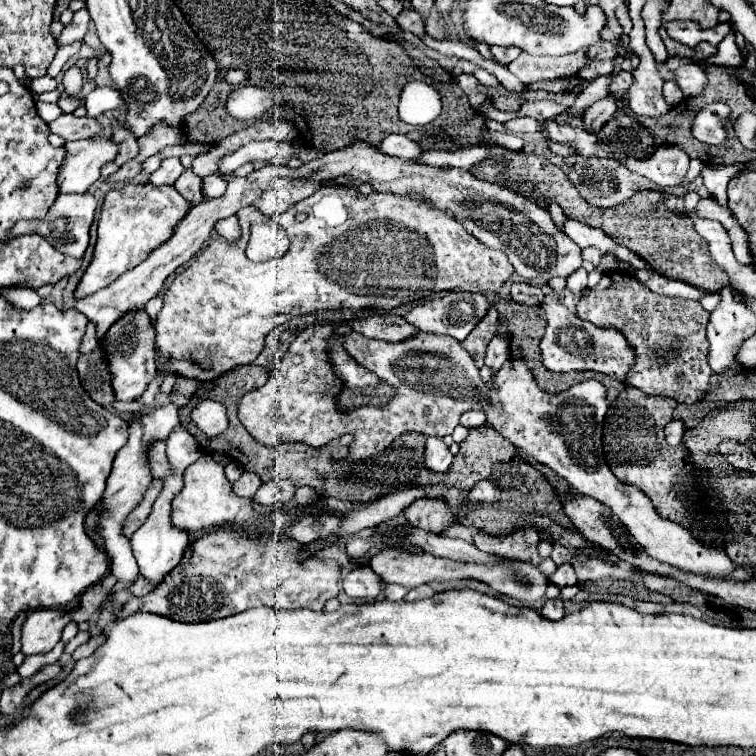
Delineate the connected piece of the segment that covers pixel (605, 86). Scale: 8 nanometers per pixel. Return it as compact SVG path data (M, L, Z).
M617 64L615 70L613 70L611 74L607 74L607 76L599 76L599 78L595 78L591 84L587 84L585 90L577 96L575 104L573 104L569 110L585 112L585 110L591 108L597 100L603 100L605 96L609 96L609 84L611 84L611 78L613 78L613 74L617 74L617 72L621 72L621 70L623 70L623 68Z

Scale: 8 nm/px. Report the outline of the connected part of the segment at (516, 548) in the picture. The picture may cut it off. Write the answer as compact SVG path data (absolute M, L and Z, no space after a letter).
M523 528L509 536L489 536L483 532L476 532L473 535L473 543L479 550L489 552L489 554L499 554L499 556L531 562L533 566L541 568L541 572L545 572L545 574L553 574L557 570L557 566L551 558L543 560L539 556L539 552L537 552L539 534L533 528Z

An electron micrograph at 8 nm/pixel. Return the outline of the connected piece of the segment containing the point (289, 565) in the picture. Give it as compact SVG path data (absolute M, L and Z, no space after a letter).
M221 528L193 542L185 550L181 564L173 568L153 592L141 598L131 598L119 616L125 618L127 614L143 610L179 622L199 622L233 616L255 606L323 610L323 604L339 594L339 570L339 564L333 560L303 556L301 544L285 536L265 536L261 544L239 536L237 530Z

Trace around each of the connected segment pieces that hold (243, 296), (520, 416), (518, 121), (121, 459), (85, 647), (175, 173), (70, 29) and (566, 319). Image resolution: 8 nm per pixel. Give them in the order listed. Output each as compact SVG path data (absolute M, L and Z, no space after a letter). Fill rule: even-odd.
M323 186L277 218L291 244L285 256L267 262L249 260L245 256L245 248L251 224L265 222L269 216L247 206L237 212L237 218L241 226L241 240L237 244L225 244L219 238L213 240L187 270L177 274L163 294L163 308L157 314L155 330L157 346L169 356L167 368L173 374L185 374L205 382L233 370L235 366L251 364L261 354L265 336L293 316L333 308L391 310L407 302L417 302L433 292L455 288L495 292L513 274L513 266L503 252L491 250L467 234L447 212L439 212L409 196L371 192L369 196L359 198L353 186ZM299 212L307 214L303 222L295 220L295 214Z
M315 324L315 326L309 326L303 332L299 332L297 338L289 344L287 352L283 354L279 366L271 372L269 380L261 388L245 394L239 400L239 404L237 404L239 420L251 432L253 438L257 438L263 444L305 442L309 446L323 446L325 442L331 442L333 438L339 438L343 434L353 434L355 440L353 440L353 448L351 448L353 454L349 454L351 460L369 460L371 456L389 448L391 442L403 432L421 432L425 436L441 436L443 438L443 436L453 432L453 428L459 424L459 416L463 412L483 410L489 416L489 426L493 426L495 430L499 430L499 434L503 438L513 442L521 454L525 454L527 458L551 468L557 476L561 476L565 482L569 482L569 486L575 488L575 492L585 494L585 496L593 496L595 500L601 500L603 504L607 504L619 516L619 520L627 526L629 534L655 560L661 560L665 564L681 568L681 572L699 574L699 576L729 578L729 580L737 580L737 582L747 582L747 580L755 578L755 570L751 566L735 564L727 556L725 550L719 550L715 546L707 546L701 540L693 538L691 532L687 528L683 528L681 524L675 524L667 518L661 518L659 512L653 508L651 500L641 490L637 490L631 484L621 484L613 476L613 472L609 470L609 466L605 462L603 444L601 444L601 434L603 434L601 428L603 428L603 420L605 420L605 414L609 410L609 404L607 404L605 386L599 380L587 380L587 382L575 384L569 390L561 392L561 396L555 396L555 400L553 400L553 396L549 396L547 392L537 388L531 372L525 368L522 359L518 358L509 359L509 362L503 364L503 368L497 372L497 376L493 380L493 388L489 388L487 382L481 382L479 370L477 370L473 358L469 356L469 352L463 350L461 344L449 336L419 332L417 336L413 336L405 342L391 344L391 342L383 342L383 340L367 340L365 336L361 336L357 332L351 332L345 338L347 352L359 364L363 364L365 368L375 372L379 378L383 378L387 384L393 384L393 388L397 388L397 394L383 408L363 406L363 408L357 408L355 412L341 412L335 408L333 400L341 392L343 384L335 376L335 372L331 370L331 364L325 356L327 354L327 338L331 334L333 334L331 324Z
M523 116L523 118L515 118L515 120L511 120L511 122L505 122L505 126L507 126L511 132L527 134L527 132L537 132L537 130L541 130L541 128L548 122L557 123L555 117L539 122L539 120L535 120L535 118L527 118L527 116Z
M169 402L161 408L155 408L149 414L133 416L129 420L129 440L115 456L113 470L107 480L107 490L105 490L103 502L101 502L101 508L105 508L105 512L101 512L99 534L103 538L103 550L109 556L109 574L115 576L117 582L135 582L139 578L137 560L131 550L131 538L127 538L123 534L123 528L125 528L127 516L141 504L149 484L153 482L151 464L149 464L149 448L157 440L167 440L171 436L173 428L177 428L177 424L179 424L179 416L177 416L177 406L173 402Z
M95 636L95 638L87 640L85 644L81 644L81 646L79 646L79 648L73 652L73 658L75 658L75 660L81 660L81 658L91 656L91 654L95 652L95 648L97 648L101 642L103 642L103 636Z
M165 158L161 162L161 166L149 176L147 184L153 184L153 186L175 184L177 178L181 176L181 172L183 172L183 164L179 162L179 158Z
M87 8L77 10L75 16L73 16L73 22L69 26L65 26L65 30L61 32L59 44L71 44L75 40L83 40L83 36L89 30L89 20L91 20L91 16L89 16Z
M545 290L543 310L547 316L547 330L541 340L543 364L551 372L571 372L571 370L593 370L607 376L617 376L617 380L625 382L631 366L635 364L635 350L629 346L625 336L613 328L597 328L591 322L585 322L571 314L559 298Z

